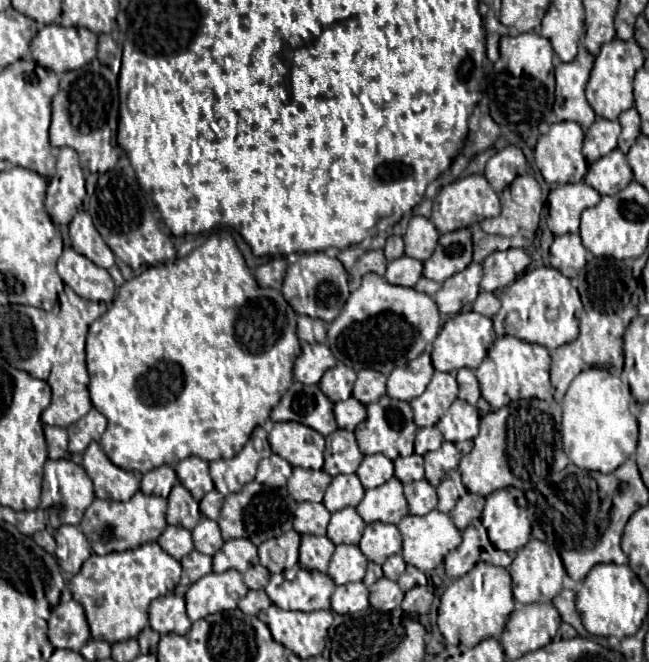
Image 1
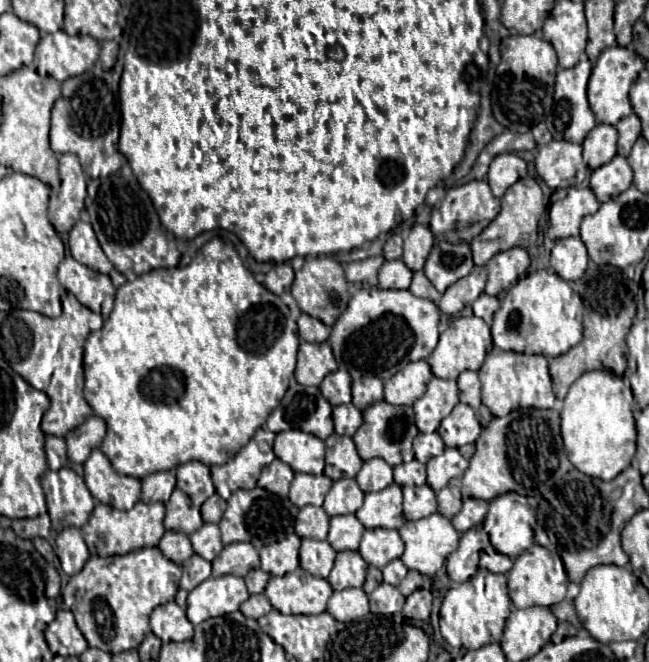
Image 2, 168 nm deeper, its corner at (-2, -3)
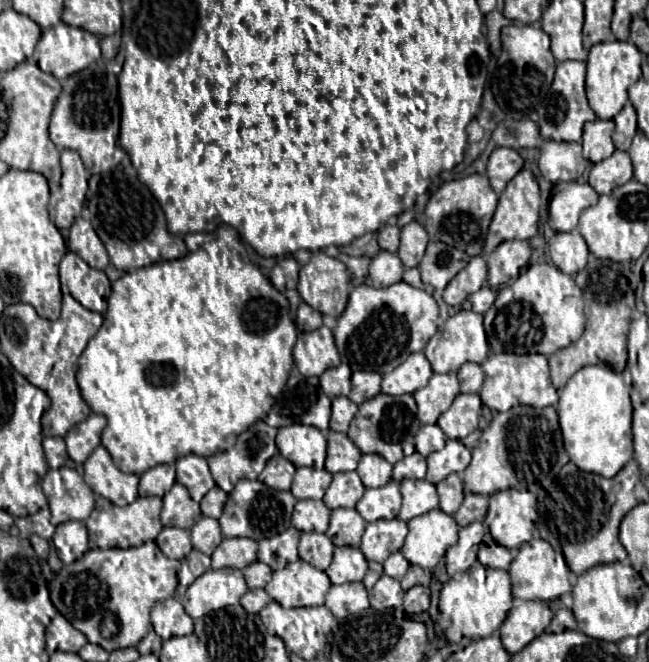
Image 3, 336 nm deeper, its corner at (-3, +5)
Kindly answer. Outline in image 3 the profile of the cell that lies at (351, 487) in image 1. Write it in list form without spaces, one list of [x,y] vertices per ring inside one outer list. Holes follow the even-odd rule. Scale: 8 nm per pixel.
[[[357,471],[335,473],[333,483],[329,485],[323,501],[329,509],[355,507],[357,501],[363,497],[363,491],[365,491],[365,487],[363,487]]]

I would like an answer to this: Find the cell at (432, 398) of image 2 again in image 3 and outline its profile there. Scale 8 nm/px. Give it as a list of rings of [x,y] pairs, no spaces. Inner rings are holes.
[[[433,373],[429,383],[423,389],[415,391],[413,395],[419,407],[417,419],[419,419],[420,428],[421,425],[436,424],[439,415],[451,407],[457,395],[459,395],[457,373],[445,373],[445,375]]]

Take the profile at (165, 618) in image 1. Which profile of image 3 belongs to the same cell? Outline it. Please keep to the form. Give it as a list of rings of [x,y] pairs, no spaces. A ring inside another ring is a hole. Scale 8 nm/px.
[[[177,599],[159,601],[151,611],[151,623],[155,633],[165,641],[175,635],[191,635],[193,619],[185,613],[183,605]]]

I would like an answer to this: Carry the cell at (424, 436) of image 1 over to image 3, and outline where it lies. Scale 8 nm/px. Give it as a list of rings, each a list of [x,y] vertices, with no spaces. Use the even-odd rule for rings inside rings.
[[[421,425],[421,429],[415,434],[415,449],[423,457],[427,457],[433,451],[443,449],[447,437],[437,425]]]

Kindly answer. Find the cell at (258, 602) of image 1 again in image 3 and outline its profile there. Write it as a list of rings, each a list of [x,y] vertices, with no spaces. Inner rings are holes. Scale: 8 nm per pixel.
[[[251,589],[241,597],[241,605],[249,613],[259,613],[269,601],[271,601],[271,597],[265,593],[265,589]]]

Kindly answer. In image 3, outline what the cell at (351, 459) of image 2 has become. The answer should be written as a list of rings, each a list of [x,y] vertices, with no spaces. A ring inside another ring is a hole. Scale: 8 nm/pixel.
[[[327,433],[327,461],[325,469],[329,473],[341,473],[341,471],[353,471],[359,463],[361,451],[355,447],[355,443],[345,433]]]

